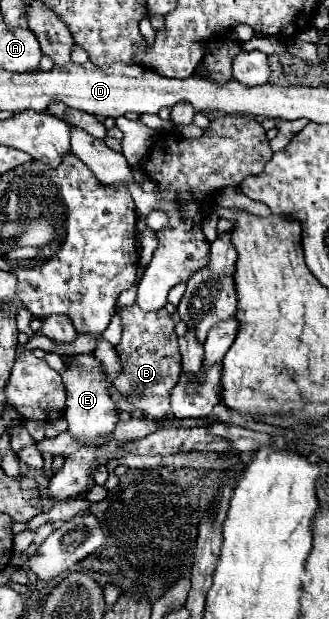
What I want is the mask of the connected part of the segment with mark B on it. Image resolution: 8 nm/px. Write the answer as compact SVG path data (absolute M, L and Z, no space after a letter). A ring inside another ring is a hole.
M137 304L121 308L119 318L123 322L123 338L115 346L123 366L123 374L113 380L119 394L143 416L165 418L169 414L169 396L181 374L181 354L175 334L175 322L171 314L161 308L155 312L143 312Z

